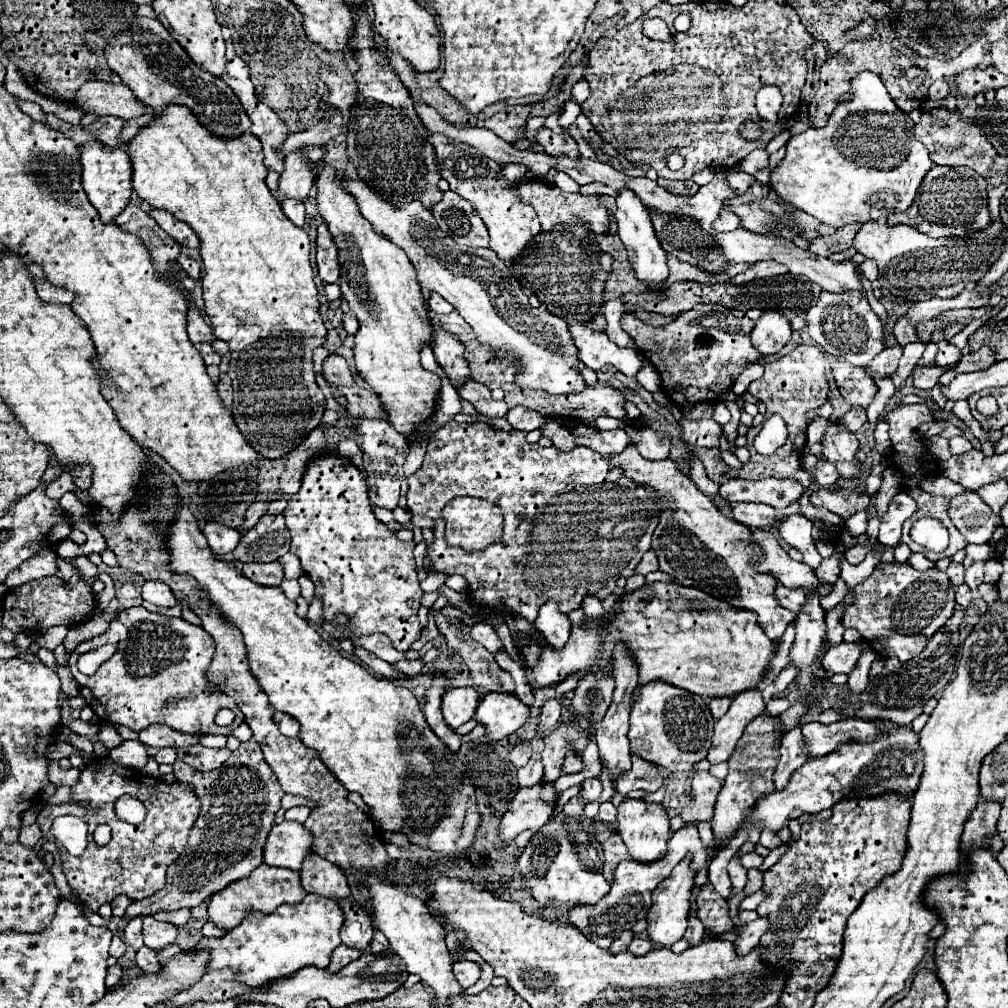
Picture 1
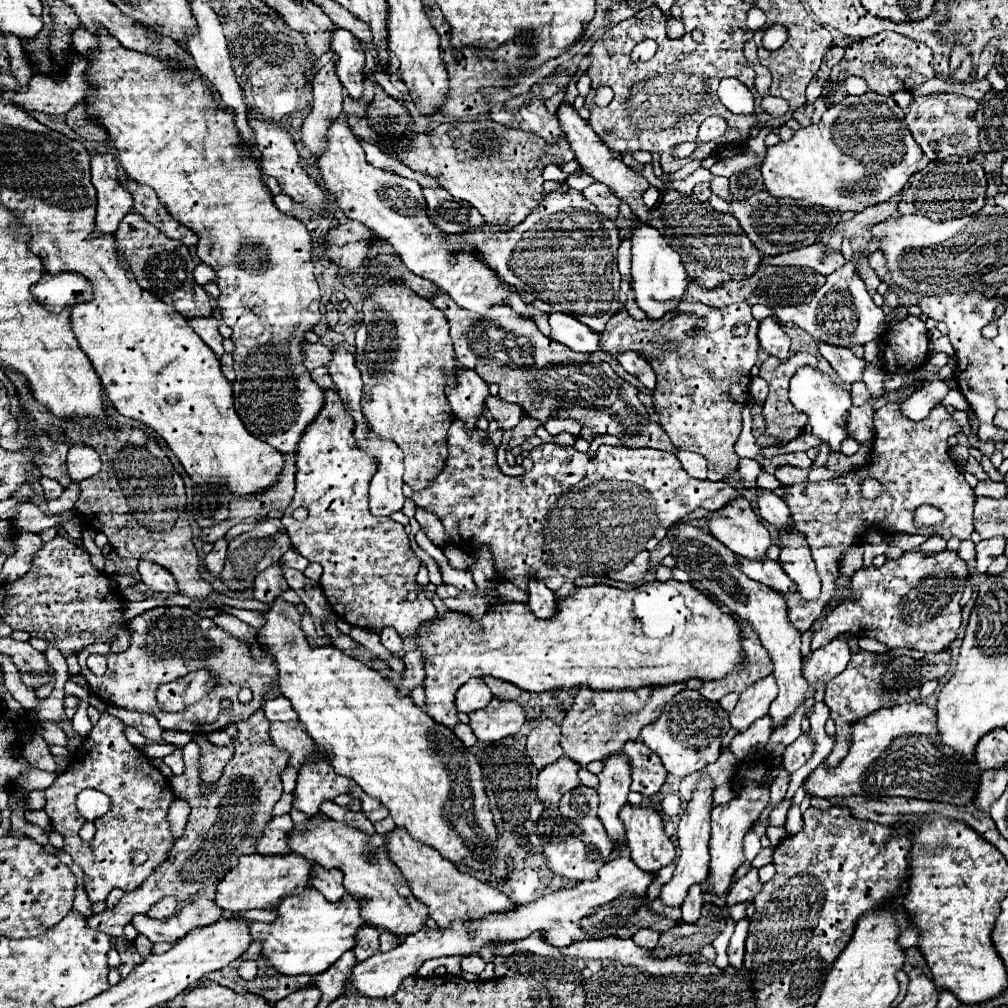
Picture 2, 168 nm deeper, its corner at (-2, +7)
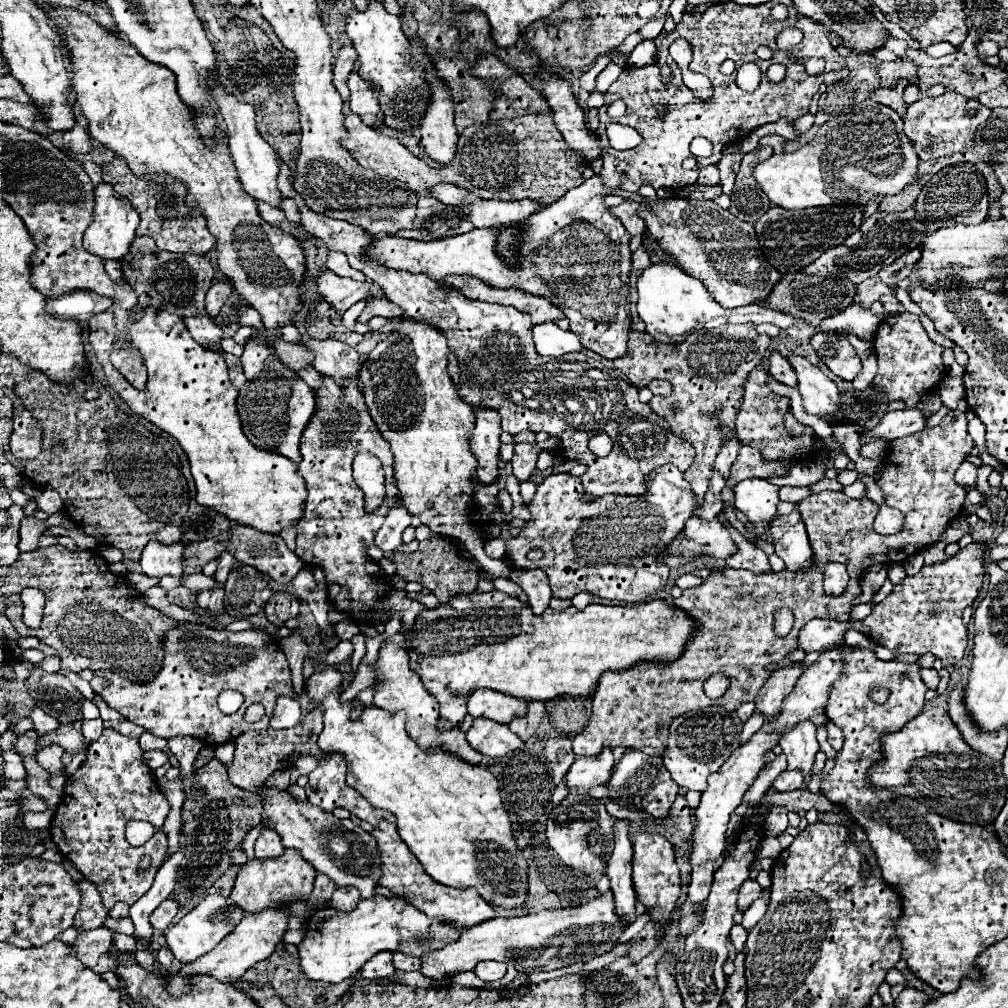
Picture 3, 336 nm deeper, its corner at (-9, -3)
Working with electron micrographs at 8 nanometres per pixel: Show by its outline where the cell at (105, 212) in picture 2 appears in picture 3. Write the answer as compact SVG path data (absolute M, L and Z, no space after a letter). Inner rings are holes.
M101 182L95 188L95 218L93 218L93 224L85 230L83 246L85 246L87 252L91 252L95 256L101 256L103 260L107 260L107 258L121 260L127 254L131 240L135 238L135 228L137 226L139 226L139 214L131 206L131 202L127 202L125 198L115 194L111 184Z

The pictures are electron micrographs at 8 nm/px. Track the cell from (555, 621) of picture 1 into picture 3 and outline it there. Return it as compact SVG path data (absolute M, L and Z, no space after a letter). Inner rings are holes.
M541 568L535 570L511 570L511 580L523 588L523 592L529 598L529 606L533 608L533 614L543 614L543 610L549 608L551 600L551 588L547 582L547 574L543 574Z

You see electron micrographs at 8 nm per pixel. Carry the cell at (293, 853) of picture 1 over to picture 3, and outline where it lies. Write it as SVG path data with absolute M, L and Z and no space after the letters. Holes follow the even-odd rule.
M267 828L259 834L257 842L255 842L255 856L261 858L261 860L267 860L267 858L277 858L285 852L281 840L279 840L279 834L275 834L275 830Z

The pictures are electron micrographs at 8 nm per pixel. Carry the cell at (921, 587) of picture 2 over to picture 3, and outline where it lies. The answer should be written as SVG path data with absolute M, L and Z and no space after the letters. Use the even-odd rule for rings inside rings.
M969 544L967 548L959 550L953 558L945 560L945 562L937 562L937 564L925 564L915 576L905 576L901 580L901 584L893 586L893 592L879 602L873 612L865 618L865 620L857 620L857 622L839 622L839 620L811 620L807 622L807 626L803 626L803 630L799 632L799 648L803 648L805 652L821 652L821 650L831 650L833 646L837 646L847 630L857 630L861 634L865 634L871 642L881 644L885 648L889 648L895 654L915 654L915 656L923 656L927 652L935 654L943 666L953 666L957 664L967 648L967 628L961 620L963 610L973 604L973 600L977 598L981 584L983 584L983 560L985 560L985 552L983 552L983 544Z

